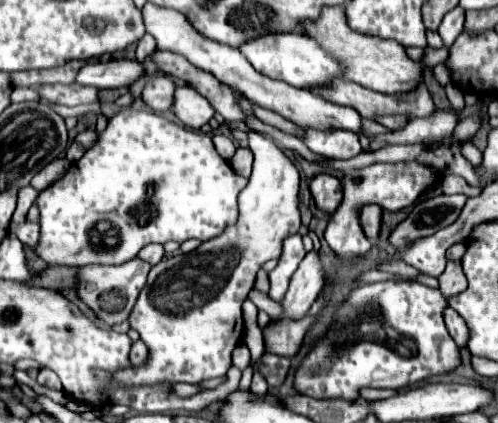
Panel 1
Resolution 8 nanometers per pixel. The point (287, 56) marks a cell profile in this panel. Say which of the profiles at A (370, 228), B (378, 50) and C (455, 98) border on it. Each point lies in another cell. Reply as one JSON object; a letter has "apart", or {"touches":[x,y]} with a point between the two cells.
{"A":"apart","B":{"touches":[326,51]},"C":"apart"}

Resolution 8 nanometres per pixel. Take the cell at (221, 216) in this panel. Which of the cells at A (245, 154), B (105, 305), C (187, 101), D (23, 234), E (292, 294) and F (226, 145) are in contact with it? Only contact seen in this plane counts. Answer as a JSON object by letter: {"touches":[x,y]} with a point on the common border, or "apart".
{"A":{"touches":[236,172]},"B":{"touches":[107,264]},"C":{"touches":[185,125]},"D":{"touches":[39,236]},"E":"apart","F":{"touches":[221,156]}}

